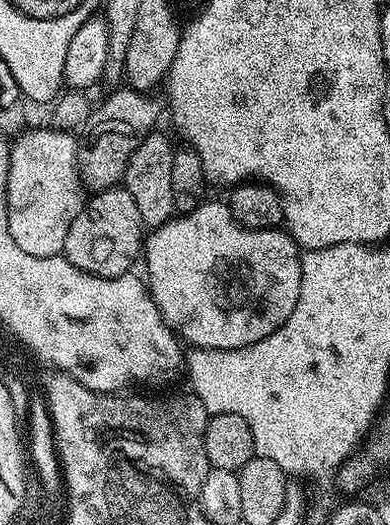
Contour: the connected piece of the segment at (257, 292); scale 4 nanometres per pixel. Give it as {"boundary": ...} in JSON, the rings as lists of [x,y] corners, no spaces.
{"boundary":[[[212,198],[148,233],[143,244],[143,264],[155,306],[186,345],[211,350],[251,346],[279,330],[299,302],[301,252],[292,236],[281,228],[251,230],[234,218],[228,203]]]}

